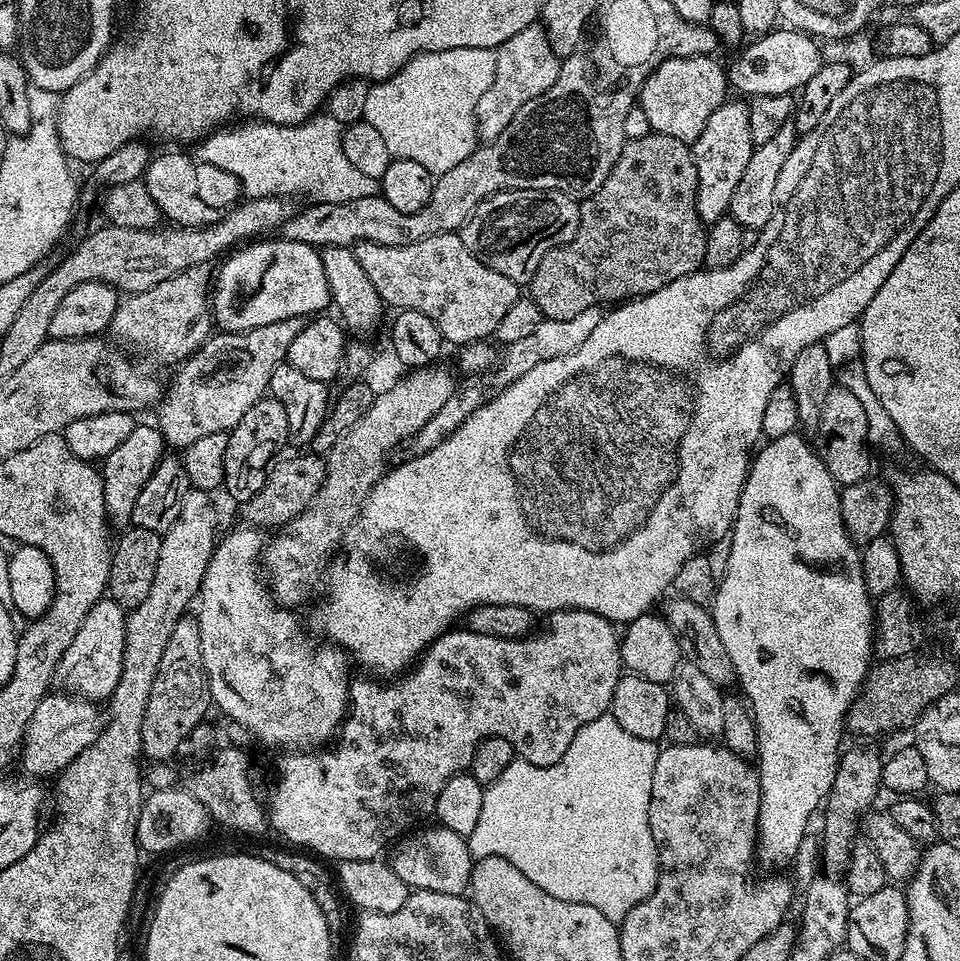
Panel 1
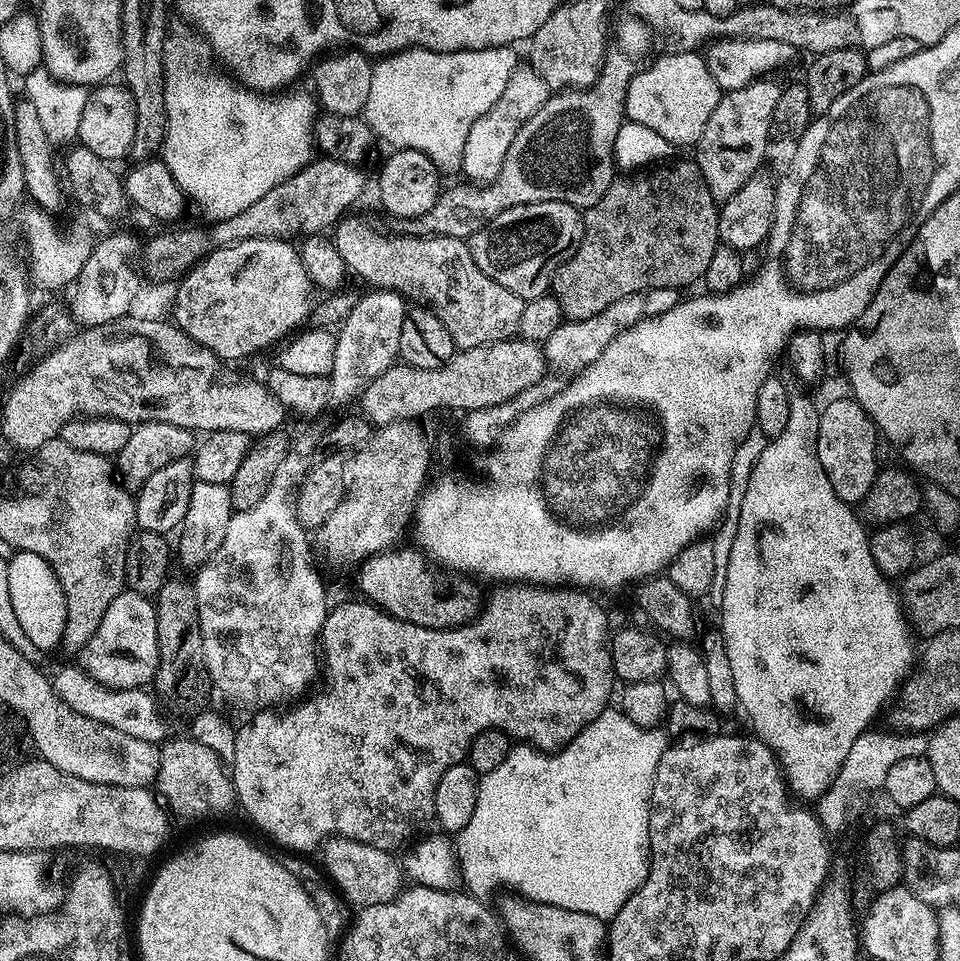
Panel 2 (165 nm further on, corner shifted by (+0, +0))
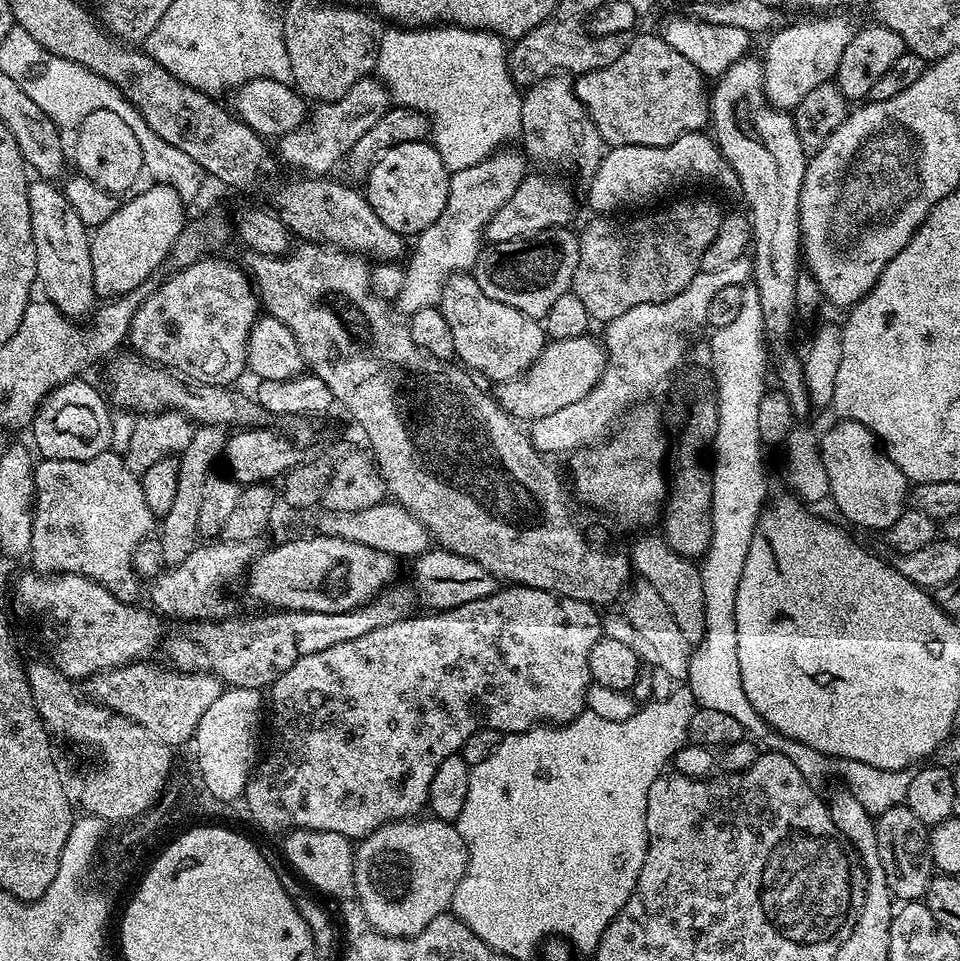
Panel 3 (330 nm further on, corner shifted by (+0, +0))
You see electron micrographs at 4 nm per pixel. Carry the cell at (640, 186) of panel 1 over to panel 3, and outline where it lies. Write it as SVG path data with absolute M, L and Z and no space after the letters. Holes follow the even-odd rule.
M680 200L669 208L660 208L649 216L636 216L633 220L615 220L612 214L600 214L579 233L580 253L574 270L571 291L586 306L586 314L593 321L607 322L626 314L634 306L657 304L674 298L700 271L702 254L710 246L720 229L722 211L712 200Z

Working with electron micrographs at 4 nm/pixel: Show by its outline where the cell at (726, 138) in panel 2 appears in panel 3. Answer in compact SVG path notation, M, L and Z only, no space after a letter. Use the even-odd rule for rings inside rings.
M824 14L808 19L812 20L802 24L785 23L767 37L768 53L762 56L764 95L773 108L795 110L798 102L802 102L814 86L829 83L835 77L838 62L842 62L842 54L853 38L854 27L844 14Z

